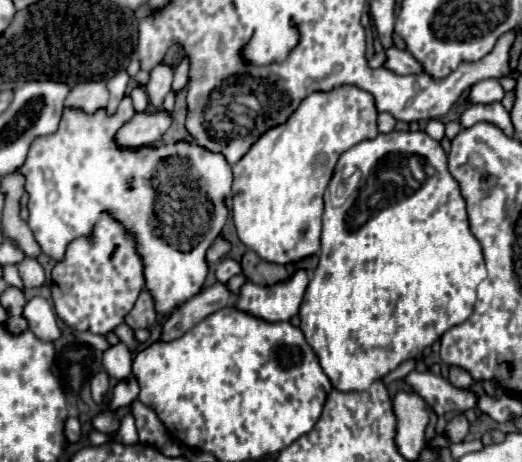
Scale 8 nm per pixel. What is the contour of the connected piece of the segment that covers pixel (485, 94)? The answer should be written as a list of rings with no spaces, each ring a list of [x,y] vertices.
[[[486,78],[474,84],[470,90],[470,102],[474,104],[490,104],[490,102],[500,102],[504,98],[504,88],[498,78]]]

